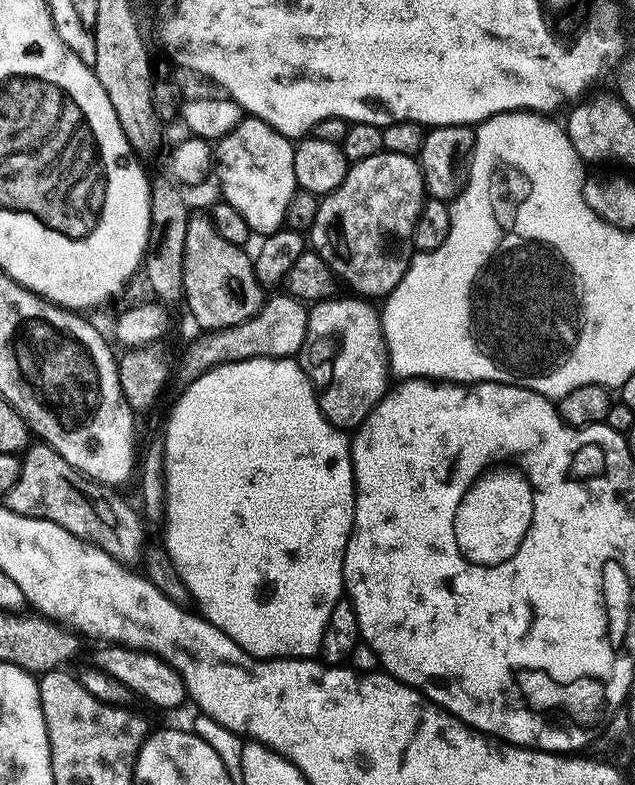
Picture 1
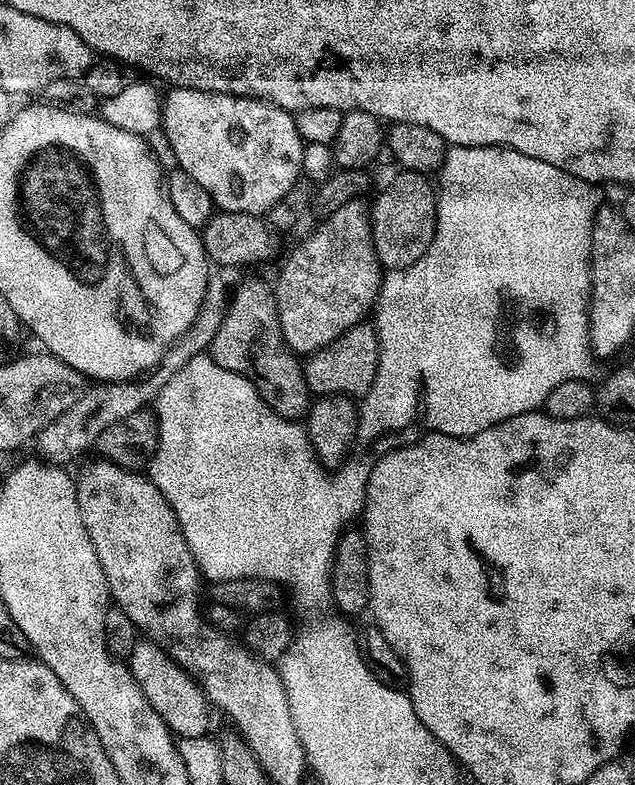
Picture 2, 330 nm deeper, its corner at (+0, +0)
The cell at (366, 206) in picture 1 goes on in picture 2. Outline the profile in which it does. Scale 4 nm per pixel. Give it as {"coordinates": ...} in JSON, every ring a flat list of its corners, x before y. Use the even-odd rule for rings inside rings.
{"coordinates":[[363,199,350,200,344,206,321,219,317,228,293,250,280,268,280,277,274,280,278,318,286,342,297,354,311,354,337,340,346,330,361,323,373,311,380,295,382,267,375,252,372,237,372,214]]}

